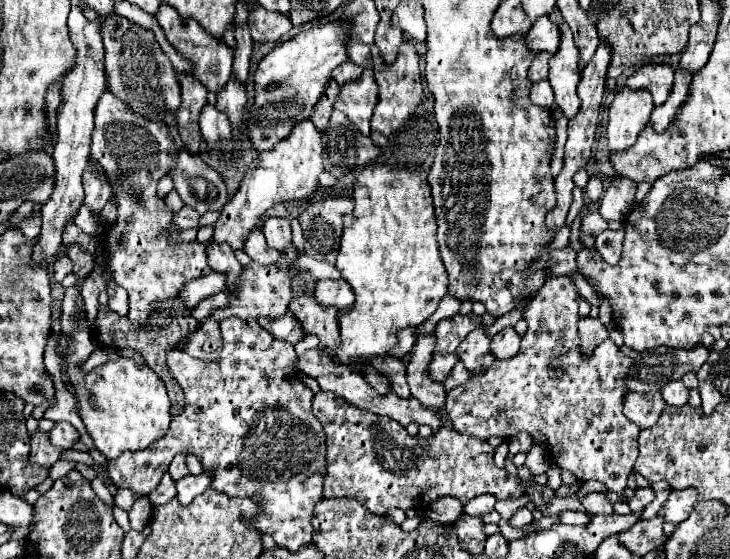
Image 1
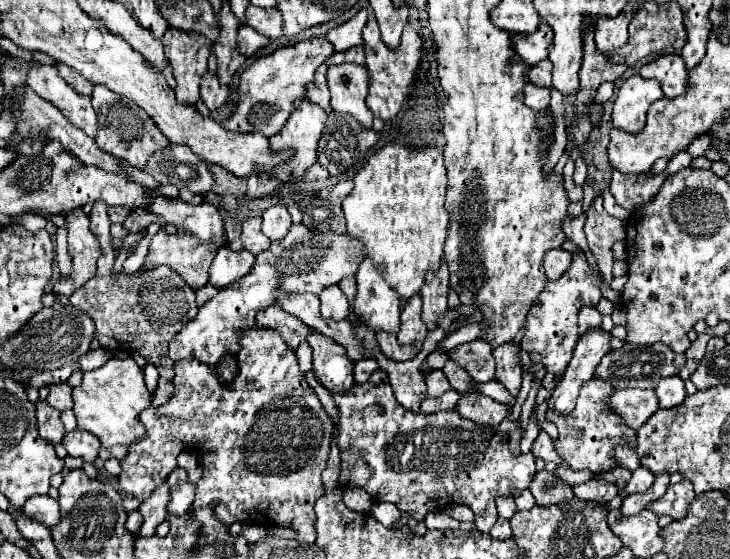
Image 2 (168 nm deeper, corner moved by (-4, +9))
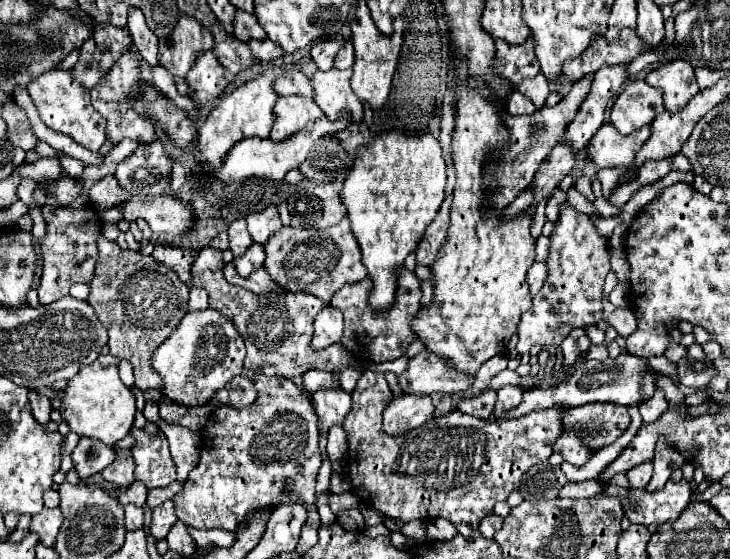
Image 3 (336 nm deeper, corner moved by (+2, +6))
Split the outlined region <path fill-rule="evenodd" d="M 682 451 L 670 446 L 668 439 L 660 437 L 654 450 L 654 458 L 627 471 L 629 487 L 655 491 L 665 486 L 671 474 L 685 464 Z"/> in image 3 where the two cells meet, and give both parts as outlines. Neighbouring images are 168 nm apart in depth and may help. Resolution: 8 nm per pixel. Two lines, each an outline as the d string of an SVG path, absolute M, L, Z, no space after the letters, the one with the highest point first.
M660 437L654 450L654 458L652 462L654 469L649 485L646 487L648 491L655 491L665 486L671 474L680 469L685 464L685 458L682 451L670 446L668 439Z
M648 460L627 471L626 474L627 479L629 479L629 487L646 489L649 485L650 478L652 478L653 469L654 464L652 460Z

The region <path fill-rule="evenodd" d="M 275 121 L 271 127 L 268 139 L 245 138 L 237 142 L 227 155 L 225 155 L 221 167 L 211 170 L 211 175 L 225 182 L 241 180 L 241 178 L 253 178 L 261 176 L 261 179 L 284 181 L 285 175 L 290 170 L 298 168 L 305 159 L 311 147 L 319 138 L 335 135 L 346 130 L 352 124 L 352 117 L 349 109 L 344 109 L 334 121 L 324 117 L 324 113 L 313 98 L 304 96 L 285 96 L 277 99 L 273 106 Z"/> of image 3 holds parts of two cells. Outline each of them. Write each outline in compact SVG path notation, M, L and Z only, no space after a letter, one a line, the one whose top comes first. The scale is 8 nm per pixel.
M285 96L277 99L273 106L275 121L268 139L281 142L305 128L308 122L324 117L324 113L313 98L304 96Z
M344 109L338 118L334 121L329 118L323 117L312 122L308 122L305 128L298 130L296 134L292 134L290 138L281 142L273 142L270 139L258 138L252 136L252 138L245 138L241 142L237 142L235 146L227 155L225 155L221 167L215 170L211 170L211 175L217 177L225 182L233 182L233 180L241 180L241 178L253 178L253 176L261 176L261 179L284 181L285 175L290 170L298 168L305 159L311 147L315 144L319 138L327 137L328 135L335 135L346 130L349 125L352 124L352 117L349 109Z

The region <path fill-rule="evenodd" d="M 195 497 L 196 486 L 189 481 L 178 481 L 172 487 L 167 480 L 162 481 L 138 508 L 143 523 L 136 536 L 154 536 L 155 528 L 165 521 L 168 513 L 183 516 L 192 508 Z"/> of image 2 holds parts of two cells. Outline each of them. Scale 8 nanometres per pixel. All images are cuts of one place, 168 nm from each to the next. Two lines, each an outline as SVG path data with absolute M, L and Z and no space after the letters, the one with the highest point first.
M164 480L139 506L138 511L143 518L143 523L136 536L154 536L155 528L167 518L170 502L171 486L167 480Z
M178 481L175 486L171 487L171 502L167 512L183 516L190 507L193 506L196 497L196 486L189 481Z

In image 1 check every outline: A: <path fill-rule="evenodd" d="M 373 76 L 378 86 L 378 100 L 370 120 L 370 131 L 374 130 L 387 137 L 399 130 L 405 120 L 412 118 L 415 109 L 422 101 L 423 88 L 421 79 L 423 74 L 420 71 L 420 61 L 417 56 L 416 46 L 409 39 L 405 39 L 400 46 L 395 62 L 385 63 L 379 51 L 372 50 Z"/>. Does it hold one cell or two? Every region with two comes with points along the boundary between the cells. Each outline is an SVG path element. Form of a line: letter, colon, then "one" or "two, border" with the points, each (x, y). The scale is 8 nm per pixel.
A: one

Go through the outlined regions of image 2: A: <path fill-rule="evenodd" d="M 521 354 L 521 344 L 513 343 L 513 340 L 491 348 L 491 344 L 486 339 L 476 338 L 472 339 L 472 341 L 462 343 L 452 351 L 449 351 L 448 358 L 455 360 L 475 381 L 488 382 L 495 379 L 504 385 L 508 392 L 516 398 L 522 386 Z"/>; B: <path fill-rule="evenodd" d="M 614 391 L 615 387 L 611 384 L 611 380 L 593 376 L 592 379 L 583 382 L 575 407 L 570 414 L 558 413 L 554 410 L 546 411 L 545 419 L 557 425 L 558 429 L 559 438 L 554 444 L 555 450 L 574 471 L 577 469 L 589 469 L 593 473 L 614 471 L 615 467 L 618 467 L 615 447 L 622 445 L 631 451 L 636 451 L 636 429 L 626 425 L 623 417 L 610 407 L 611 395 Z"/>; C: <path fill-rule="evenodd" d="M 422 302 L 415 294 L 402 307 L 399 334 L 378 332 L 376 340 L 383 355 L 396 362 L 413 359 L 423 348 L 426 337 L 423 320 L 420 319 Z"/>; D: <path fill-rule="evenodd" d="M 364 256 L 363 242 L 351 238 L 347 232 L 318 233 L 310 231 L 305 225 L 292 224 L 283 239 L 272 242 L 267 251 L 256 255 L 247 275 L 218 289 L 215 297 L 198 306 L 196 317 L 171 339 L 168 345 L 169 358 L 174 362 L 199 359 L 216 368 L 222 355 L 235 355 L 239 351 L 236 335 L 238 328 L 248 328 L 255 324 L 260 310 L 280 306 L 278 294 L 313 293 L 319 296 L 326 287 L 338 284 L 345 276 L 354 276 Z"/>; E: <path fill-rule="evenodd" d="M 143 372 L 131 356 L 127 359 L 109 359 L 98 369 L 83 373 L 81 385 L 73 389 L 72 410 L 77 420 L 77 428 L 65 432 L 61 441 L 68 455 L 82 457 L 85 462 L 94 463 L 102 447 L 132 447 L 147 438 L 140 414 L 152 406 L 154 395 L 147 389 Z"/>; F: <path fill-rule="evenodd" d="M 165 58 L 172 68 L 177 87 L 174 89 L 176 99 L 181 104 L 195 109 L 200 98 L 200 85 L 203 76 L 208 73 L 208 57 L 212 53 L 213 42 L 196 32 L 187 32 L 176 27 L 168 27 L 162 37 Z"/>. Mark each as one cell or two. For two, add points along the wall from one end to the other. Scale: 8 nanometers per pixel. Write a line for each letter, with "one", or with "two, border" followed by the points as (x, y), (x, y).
A: two, border (492, 348), (494, 363), (495, 378)
B: one
C: one
D: one
E: two, border (77, 428), (91, 432), (98, 439), (101, 447)
F: one

